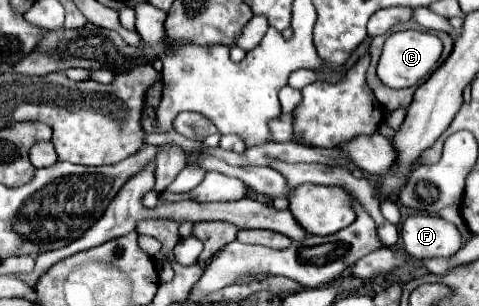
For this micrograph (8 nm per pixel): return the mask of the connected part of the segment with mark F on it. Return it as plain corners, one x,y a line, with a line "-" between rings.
411,215
401,227
405,251
411,257
449,257
459,251
463,237
457,227
439,215

